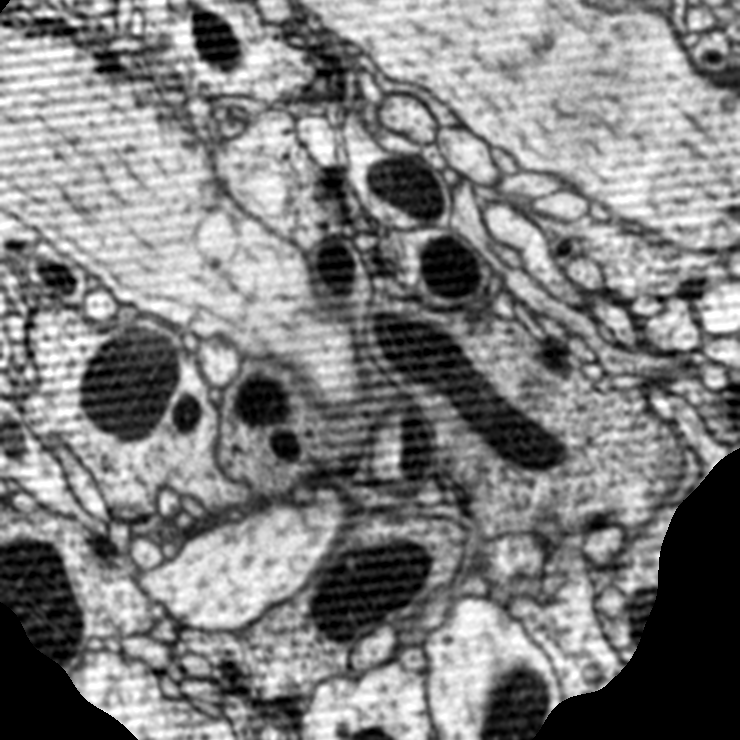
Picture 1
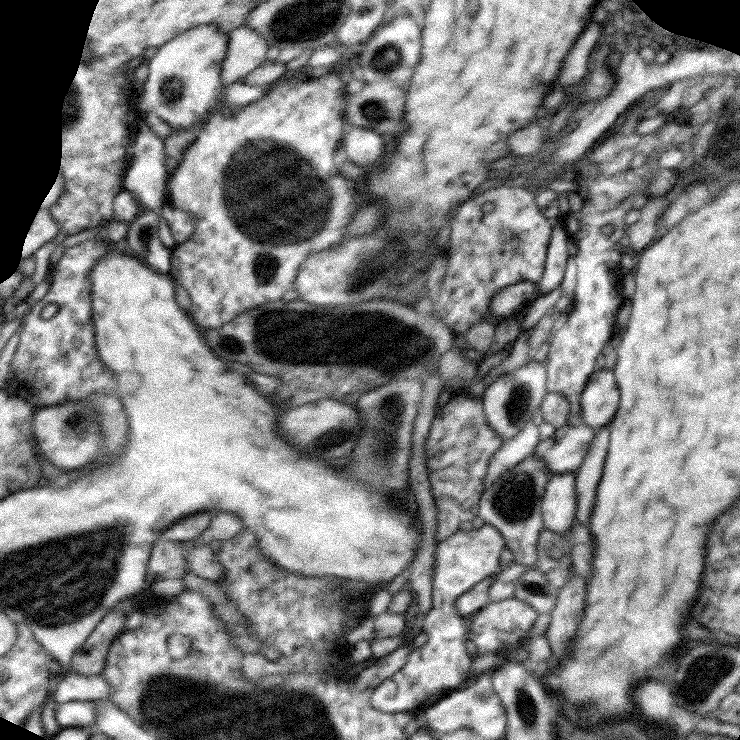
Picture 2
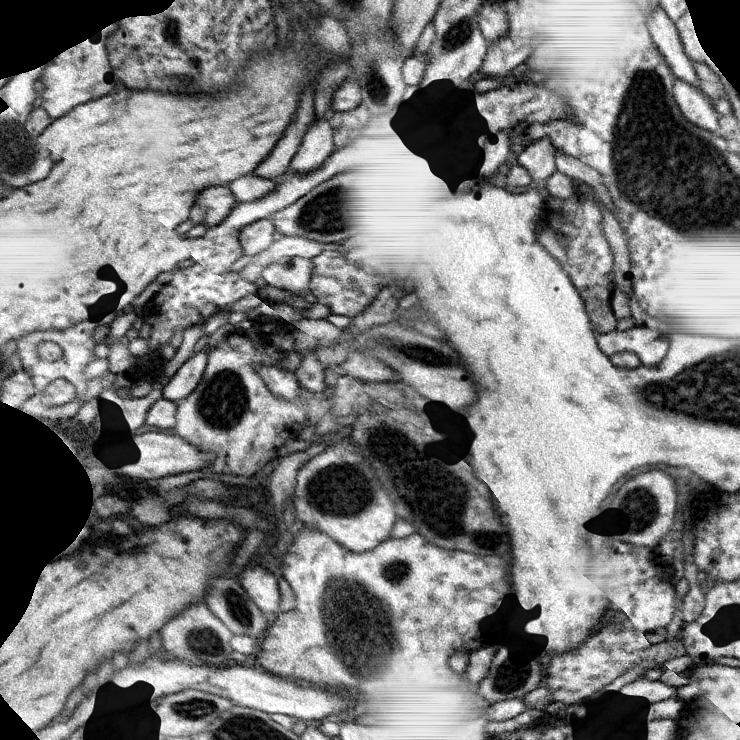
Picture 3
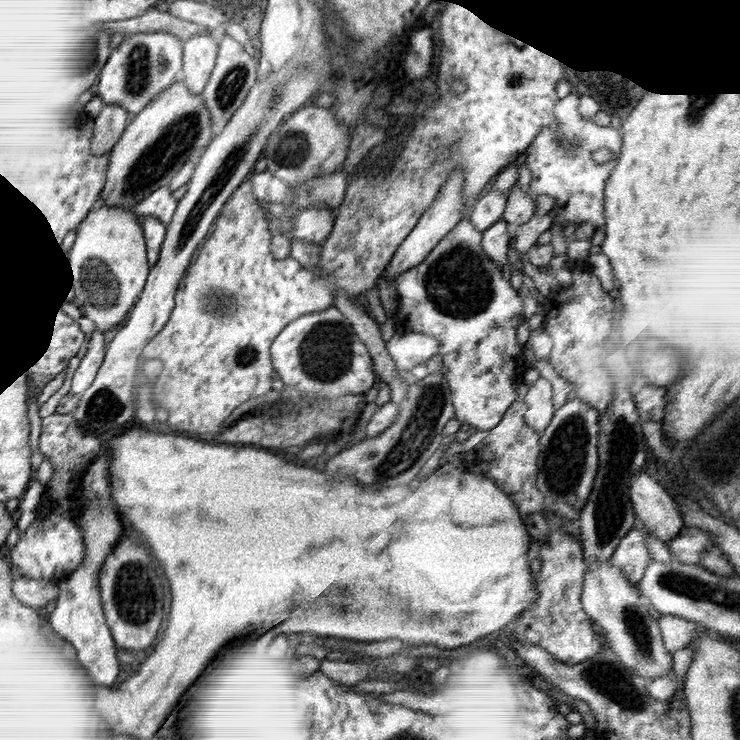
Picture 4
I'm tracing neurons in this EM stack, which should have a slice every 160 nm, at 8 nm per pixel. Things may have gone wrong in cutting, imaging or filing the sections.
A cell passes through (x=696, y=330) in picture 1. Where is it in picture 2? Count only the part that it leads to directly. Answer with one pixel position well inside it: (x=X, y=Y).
(x=469, y=557)

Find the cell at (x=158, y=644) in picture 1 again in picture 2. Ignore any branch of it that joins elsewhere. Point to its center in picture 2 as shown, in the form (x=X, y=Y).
(x=43, y=229)

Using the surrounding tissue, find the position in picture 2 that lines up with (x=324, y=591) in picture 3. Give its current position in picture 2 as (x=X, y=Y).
(x=315, y=198)

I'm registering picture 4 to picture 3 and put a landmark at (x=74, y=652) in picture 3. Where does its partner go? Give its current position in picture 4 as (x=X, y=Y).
(x=344, y=18)

